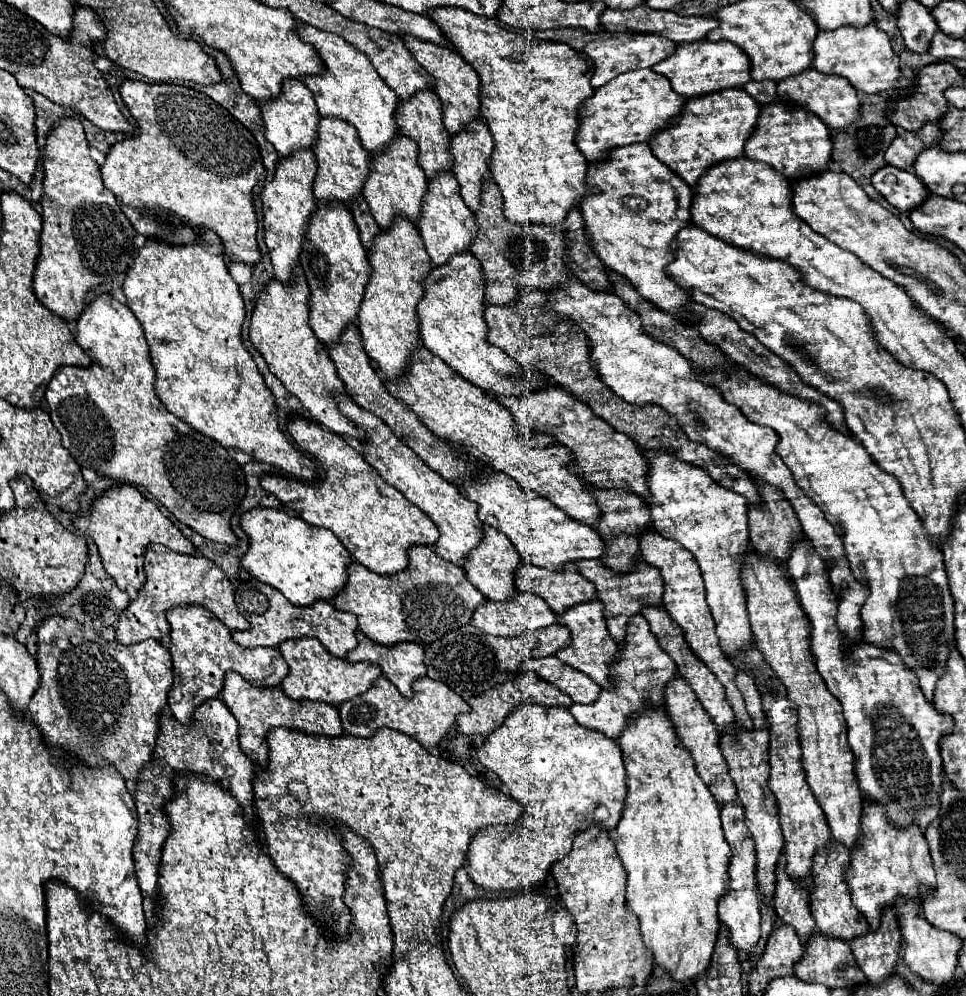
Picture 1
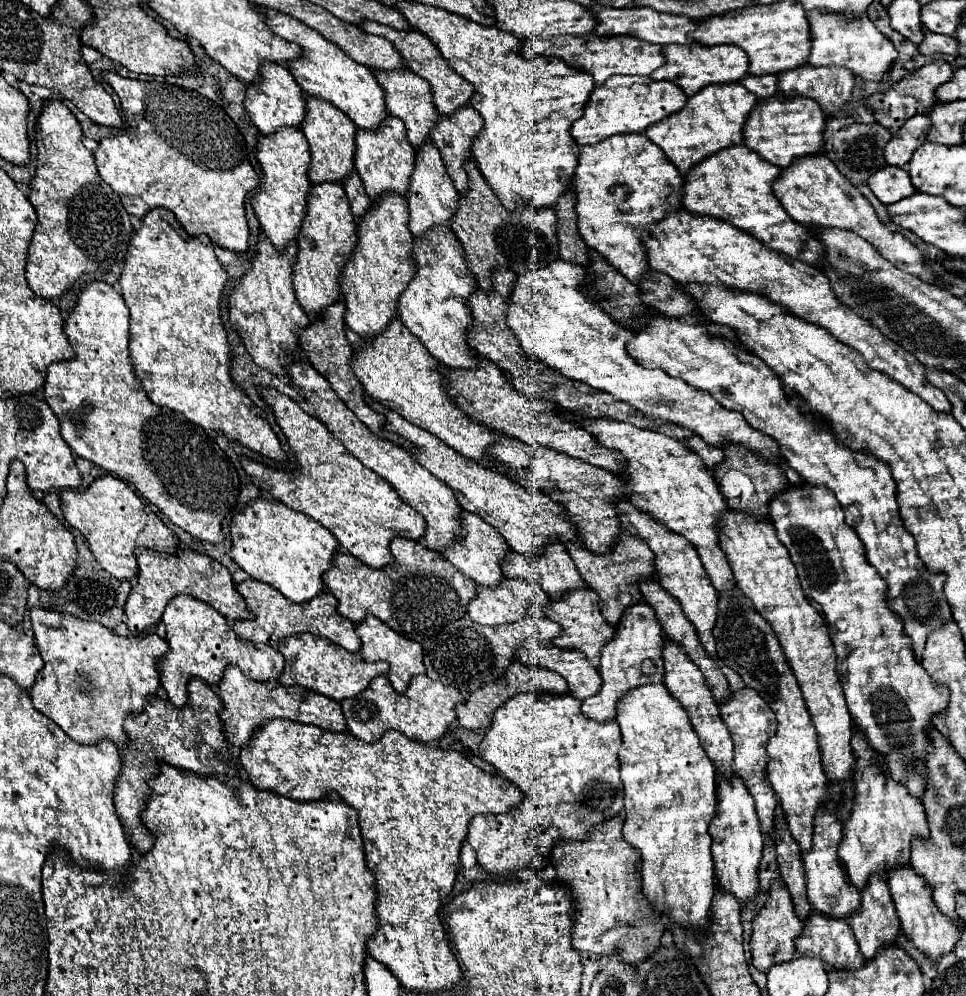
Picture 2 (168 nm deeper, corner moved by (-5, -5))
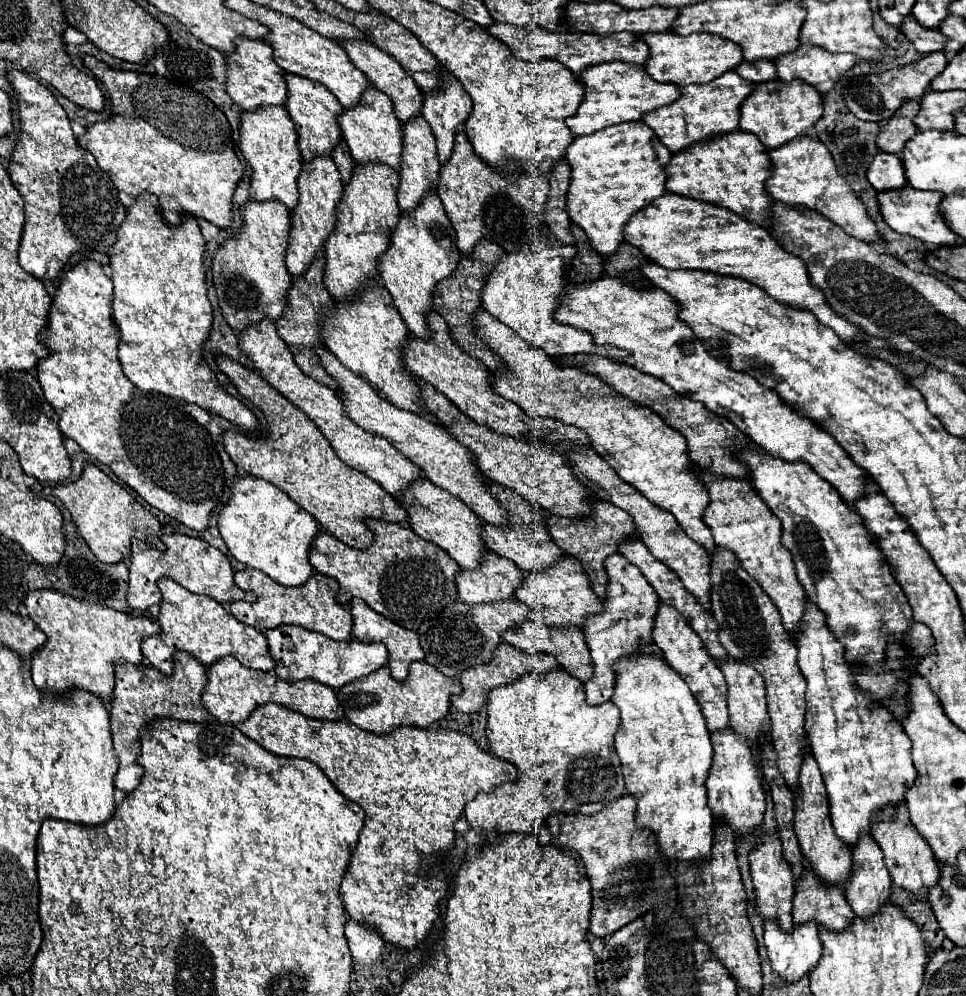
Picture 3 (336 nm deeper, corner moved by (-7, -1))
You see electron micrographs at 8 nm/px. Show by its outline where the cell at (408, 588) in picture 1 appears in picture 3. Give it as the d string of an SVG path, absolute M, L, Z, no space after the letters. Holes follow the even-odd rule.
M368 518L366 526L374 532L374 542L364 550L350 548L328 532L318 532L310 546L310 564L314 570L332 576L340 584L336 600L342 606L348 606L350 598L356 596L384 618L418 630L424 620L438 616L446 604L458 598L454 576L460 566L442 548L418 538L404 524Z

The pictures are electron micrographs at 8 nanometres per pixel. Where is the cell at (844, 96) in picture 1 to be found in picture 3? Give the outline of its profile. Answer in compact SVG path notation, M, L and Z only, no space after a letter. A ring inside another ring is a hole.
M800 44L796 52L778 56L776 70L782 82L804 80L812 84L820 94L832 90L836 80L856 64L856 56L850 54L832 54L820 46Z

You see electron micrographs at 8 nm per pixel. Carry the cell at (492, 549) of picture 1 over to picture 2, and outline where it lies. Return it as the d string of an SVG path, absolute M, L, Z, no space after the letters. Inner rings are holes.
M462 512L462 530L464 530L462 532L464 540L460 538L450 550L446 550L444 558L450 560L460 572L464 572L466 578L474 580L476 584L486 586L486 588L496 588L504 578L500 564L506 558L506 554L510 552L510 546L506 544L506 540L500 536L500 532L494 526L490 526L476 514Z

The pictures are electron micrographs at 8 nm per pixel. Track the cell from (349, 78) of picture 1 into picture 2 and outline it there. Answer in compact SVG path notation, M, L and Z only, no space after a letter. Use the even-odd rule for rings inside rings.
M258 8L268 16L268 26L272 32L282 36L288 42L296 42L304 54L288 64L288 70L300 84L302 92L308 96L322 98L330 104L334 104L338 110L342 110L358 128L362 130L376 130L376 126L382 124L382 120L388 116L386 112L386 96L384 90L378 86L378 80L372 70L368 70L364 64L354 62L344 50L340 50L336 44L326 40L320 32L314 28L308 28L300 20L294 20L292 16L284 16L282 12L268 10L268 8Z

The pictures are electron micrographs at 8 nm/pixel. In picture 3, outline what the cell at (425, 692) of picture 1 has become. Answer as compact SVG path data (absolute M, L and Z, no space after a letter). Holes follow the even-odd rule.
M426 660L412 662L408 668L408 678L398 682L390 676L390 668L382 666L376 672L358 678L342 686L336 696L344 708L346 718L360 726L362 730L374 734L390 734L398 726L418 726L428 728L432 722L442 720L450 708L450 696L462 690L458 678L448 678L430 666Z

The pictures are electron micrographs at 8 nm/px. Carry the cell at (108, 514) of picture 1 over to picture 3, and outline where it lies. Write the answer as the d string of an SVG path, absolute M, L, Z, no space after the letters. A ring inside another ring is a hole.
M86 464L78 480L56 486L54 496L60 498L68 508L78 532L82 534L94 556L104 564L126 560L130 556L130 538L134 536L158 550L166 548L160 540L160 522L130 492L112 482L94 464Z

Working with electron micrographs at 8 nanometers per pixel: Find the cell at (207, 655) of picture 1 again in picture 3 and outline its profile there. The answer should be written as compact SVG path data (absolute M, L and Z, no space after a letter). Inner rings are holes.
M164 576L162 580L158 580L158 588L162 592L160 616L158 616L162 632L142 640L142 654L148 658L148 662L154 668L158 668L164 674L170 674L174 650L184 650L192 654L196 660L200 660L204 666L210 666L222 656L232 654L246 668L254 668L262 672L274 670L274 660L268 654L268 644L262 632L258 632L248 624L238 622L230 612L226 612L226 608L220 602L200 594L192 594L184 586L178 586L178 582L174 582L172 578L164 578Z

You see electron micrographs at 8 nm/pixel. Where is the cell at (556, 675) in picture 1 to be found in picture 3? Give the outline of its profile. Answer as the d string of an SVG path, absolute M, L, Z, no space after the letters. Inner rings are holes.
M522 620L518 622L514 628L506 630L502 634L502 638L520 648L520 650L526 650L530 654L536 654L536 652L550 652L558 664L562 668L566 668L572 676L576 676L578 680L588 680L592 676L592 660L590 660L590 652L586 648L586 642L584 642L584 634L582 634L582 628L580 626L564 626L564 628L550 628L546 626L542 620Z

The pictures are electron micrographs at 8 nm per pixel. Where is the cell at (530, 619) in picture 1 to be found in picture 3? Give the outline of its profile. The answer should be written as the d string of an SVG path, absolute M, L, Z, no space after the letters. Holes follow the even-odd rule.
M488 550L482 554L478 568L456 574L458 598L466 604L510 600L518 582L522 582L522 570L512 560Z

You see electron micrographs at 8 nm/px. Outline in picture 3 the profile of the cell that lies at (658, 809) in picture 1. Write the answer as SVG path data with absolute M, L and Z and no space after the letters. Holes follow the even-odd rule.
M634 652L620 656L614 664L616 688L612 702L620 708L620 726L616 730L616 752L622 762L626 790L636 798L636 824L650 828L658 836L660 850L668 860L702 860L712 848L714 816L706 804L706 772L712 760L712 742L700 706L684 678L668 666L662 656Z

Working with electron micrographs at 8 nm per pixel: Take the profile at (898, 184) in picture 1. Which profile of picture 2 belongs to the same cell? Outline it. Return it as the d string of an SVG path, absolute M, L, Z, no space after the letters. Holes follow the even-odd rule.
M884 166L880 172L872 176L872 180L868 180L868 184L874 196L886 206L916 194L916 188L912 186L908 172L896 166Z

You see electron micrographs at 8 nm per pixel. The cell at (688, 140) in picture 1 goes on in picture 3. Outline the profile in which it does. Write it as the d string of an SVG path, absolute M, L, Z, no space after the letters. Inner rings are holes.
M730 70L722 76L718 76L718 80L712 80L710 84L680 88L680 98L674 104L656 108L656 110L644 114L642 120L656 132L656 136L662 140L662 144L674 154L694 142L706 140L720 132L730 132L738 126L740 104L752 90L752 84L740 86L734 82L748 82L748 80L740 78L734 70ZM730 84L734 84L734 86L730 86Z

